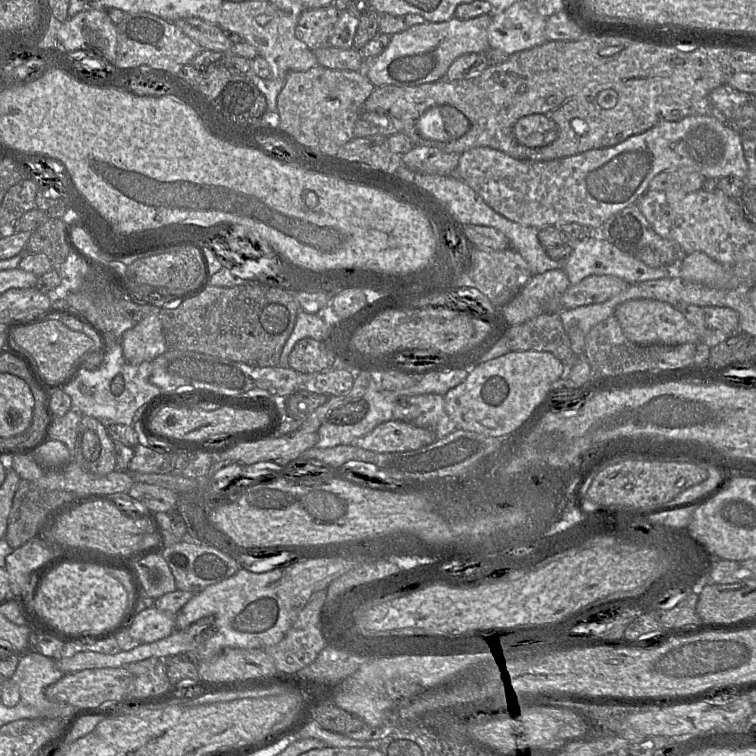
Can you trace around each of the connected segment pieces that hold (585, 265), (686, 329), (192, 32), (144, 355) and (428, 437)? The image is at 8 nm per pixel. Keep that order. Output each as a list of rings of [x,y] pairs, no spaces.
[[[593,233],[590,237],[581,240],[570,240],[572,254],[565,262],[564,271],[567,274],[570,285],[579,283],[590,275],[616,276],[627,283],[639,283],[648,280],[656,280],[677,275],[676,267],[650,267],[637,259],[634,253],[621,251],[606,239]]]
[[[634,299],[619,304],[614,316],[618,319],[622,331],[628,340],[640,345],[653,344],[678,345],[683,343],[704,343],[710,348],[725,341],[733,334],[725,334],[720,330],[698,329],[689,323],[674,306],[653,299]]]
[[[181,18],[168,22],[173,22],[184,34],[194,40],[204,50],[226,52],[232,46],[232,41],[224,36],[222,29],[216,24],[208,23],[199,18]]]
[[[152,312],[120,337],[126,361],[140,364],[153,361],[168,350],[159,312]]]
[[[392,419],[379,424],[350,445],[374,452],[391,453],[420,449],[436,440],[432,430]]]

